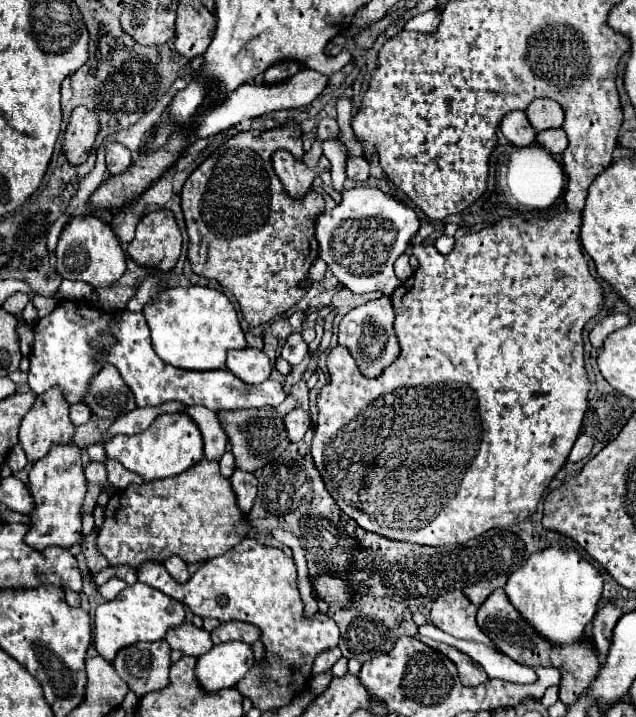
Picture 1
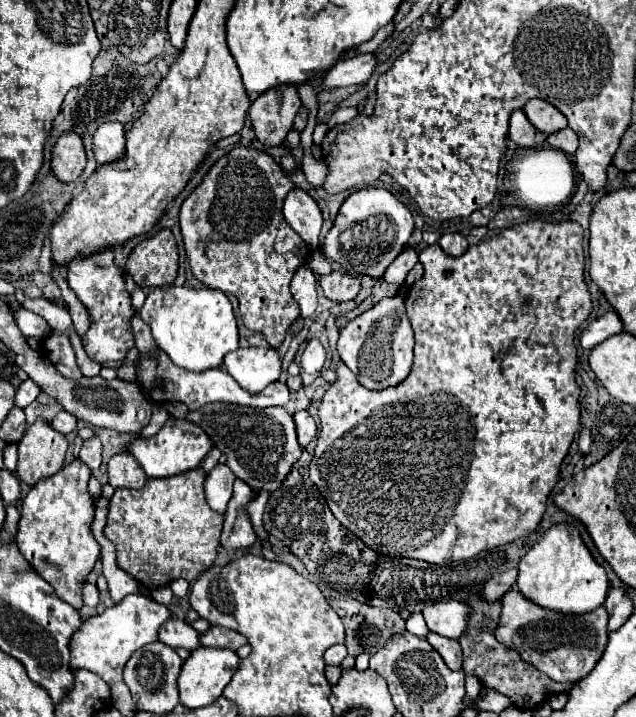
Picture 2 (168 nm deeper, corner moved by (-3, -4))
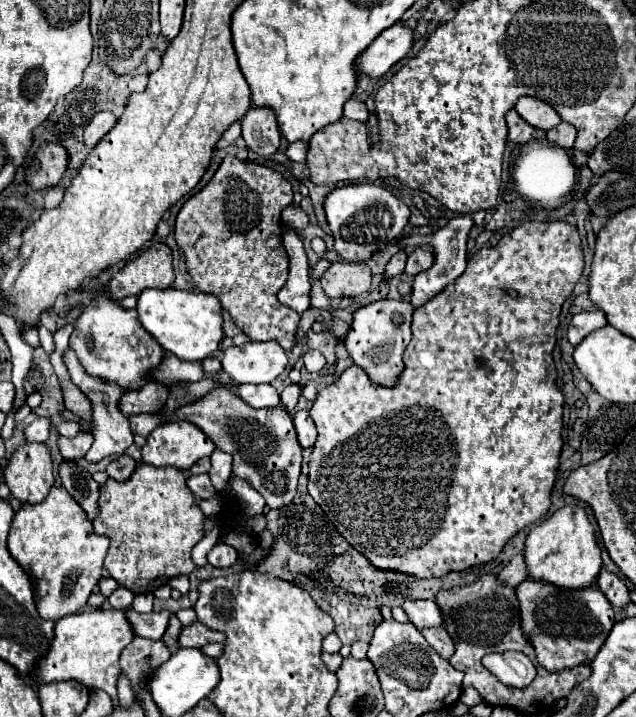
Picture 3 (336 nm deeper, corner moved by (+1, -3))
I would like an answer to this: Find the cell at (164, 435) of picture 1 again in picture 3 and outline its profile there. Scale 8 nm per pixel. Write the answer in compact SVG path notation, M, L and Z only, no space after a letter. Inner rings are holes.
M180 420L158 426L150 432L142 448L142 462L156 468L174 466L190 470L196 460L210 456L214 448L214 442L200 432L198 426Z

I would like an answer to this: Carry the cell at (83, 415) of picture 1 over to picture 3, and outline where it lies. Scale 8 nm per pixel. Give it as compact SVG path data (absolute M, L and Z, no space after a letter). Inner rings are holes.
M38 418L26 428L26 438L28 442L46 442L50 436L52 420L50 418Z

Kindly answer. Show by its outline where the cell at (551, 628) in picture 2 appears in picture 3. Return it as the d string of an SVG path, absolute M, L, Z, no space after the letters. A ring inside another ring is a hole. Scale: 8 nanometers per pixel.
M524 580L520 586L516 586L516 596L520 604L522 632L526 640L534 646L538 664L548 672L560 672L580 664L590 664L604 640L608 638L610 628L614 626L614 610L604 598L604 594L598 590L598 586L592 586L588 590L556 590L554 586L544 586L542 582Z

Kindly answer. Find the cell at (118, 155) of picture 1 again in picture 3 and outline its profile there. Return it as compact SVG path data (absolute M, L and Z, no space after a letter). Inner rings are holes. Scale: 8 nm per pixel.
M98 112L92 122L84 128L84 144L88 150L92 150L118 122L118 118L112 112Z

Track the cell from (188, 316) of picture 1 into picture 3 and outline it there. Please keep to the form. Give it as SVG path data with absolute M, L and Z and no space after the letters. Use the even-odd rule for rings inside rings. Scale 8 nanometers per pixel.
M148 288L138 296L138 320L156 338L156 342L182 362L202 362L216 354L224 330L222 330L222 306L214 294L204 294L196 290Z

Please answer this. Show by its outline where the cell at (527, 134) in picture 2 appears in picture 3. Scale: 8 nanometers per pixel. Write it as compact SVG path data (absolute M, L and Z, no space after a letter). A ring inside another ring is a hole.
M514 108L506 114L506 122L508 122L508 140L512 140L516 144L526 144L526 142L532 142L532 140L542 140L544 134L546 134L546 132L534 128L534 126L530 126L528 122L524 122Z

